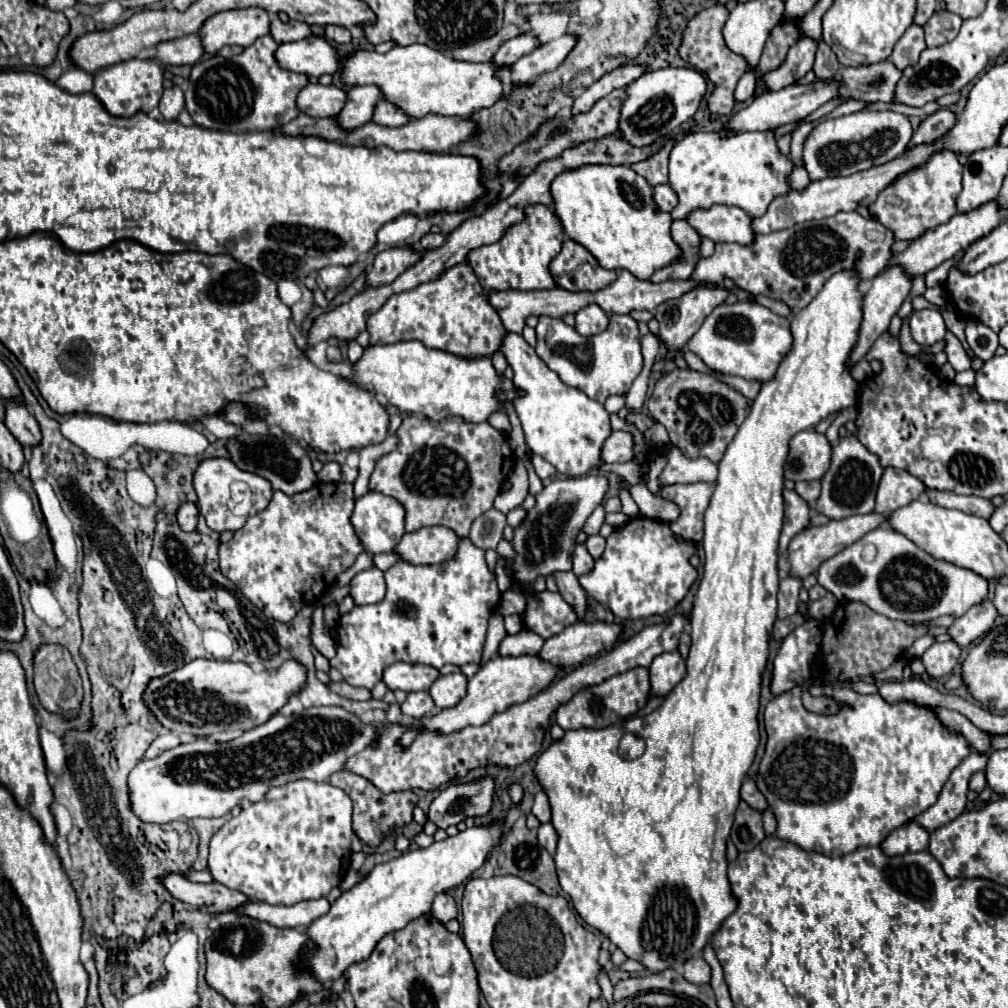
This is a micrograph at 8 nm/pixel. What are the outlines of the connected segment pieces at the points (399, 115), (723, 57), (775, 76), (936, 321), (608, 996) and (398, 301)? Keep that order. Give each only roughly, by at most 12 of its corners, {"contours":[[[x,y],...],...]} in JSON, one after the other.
{"contours":[[[380,100],[372,122],[402,126],[408,116],[394,104]],[[722,4],[692,16],[678,54],[714,84],[712,114],[728,116],[748,62],[722,38]],[[800,36],[784,64],[764,74],[768,90],[782,90],[814,66],[818,42]],[[938,308],[912,312],[912,338],[924,346],[944,340]],[[600,969],[598,982],[608,1005],[614,1004],[614,988],[608,973]],[[468,262],[392,294],[370,344],[492,358],[506,328]]]}

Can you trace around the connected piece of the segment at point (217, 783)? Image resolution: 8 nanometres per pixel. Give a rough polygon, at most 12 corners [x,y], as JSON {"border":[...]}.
{"border":[[306,708],[128,778],[144,822],[226,816],[244,798],[328,782],[378,726]]}

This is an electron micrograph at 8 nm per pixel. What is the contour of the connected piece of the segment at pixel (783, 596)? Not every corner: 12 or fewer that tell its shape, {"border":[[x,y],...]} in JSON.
{"border":[[782,578],[778,590],[778,618],[798,610],[802,580]]}

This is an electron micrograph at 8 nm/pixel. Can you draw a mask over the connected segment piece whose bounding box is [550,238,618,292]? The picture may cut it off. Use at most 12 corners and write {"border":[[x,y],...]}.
{"border":[[566,238],[550,272],[570,292],[602,290],[616,270],[602,268]]}

